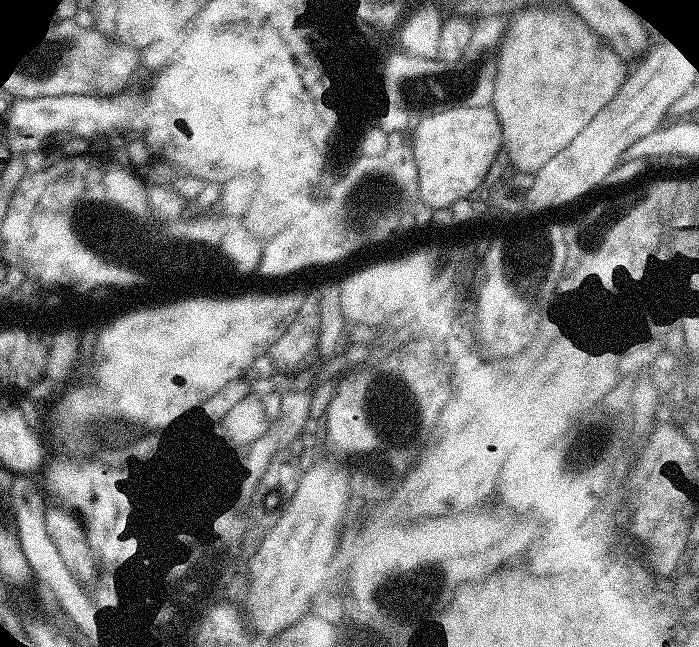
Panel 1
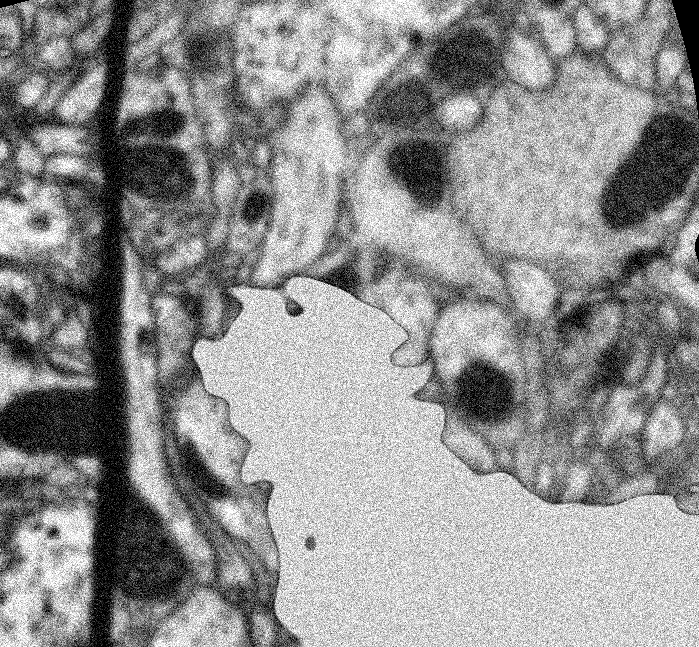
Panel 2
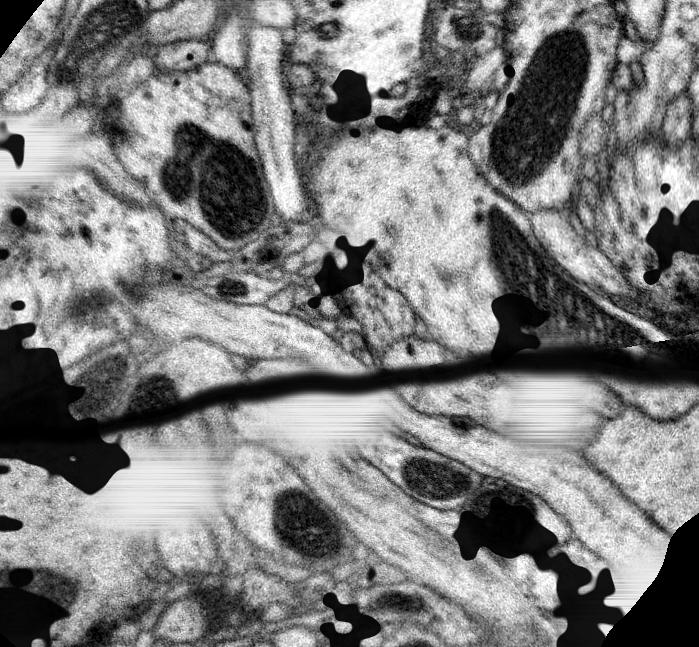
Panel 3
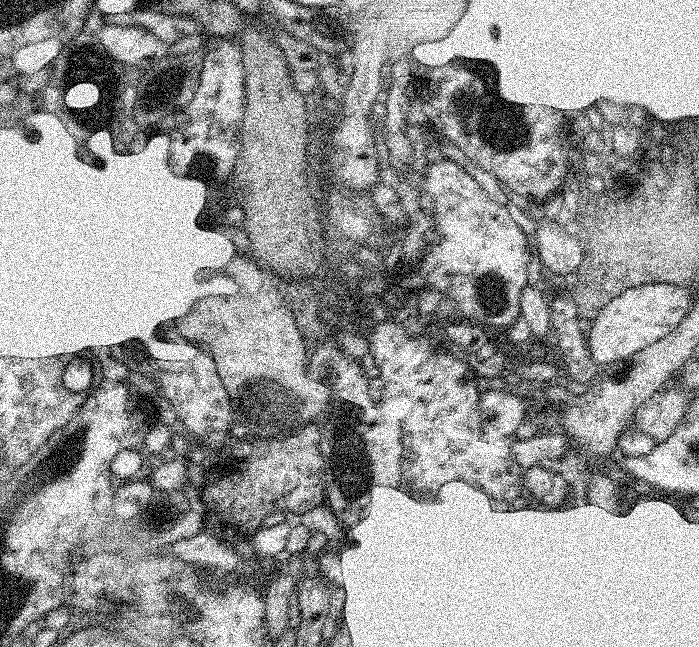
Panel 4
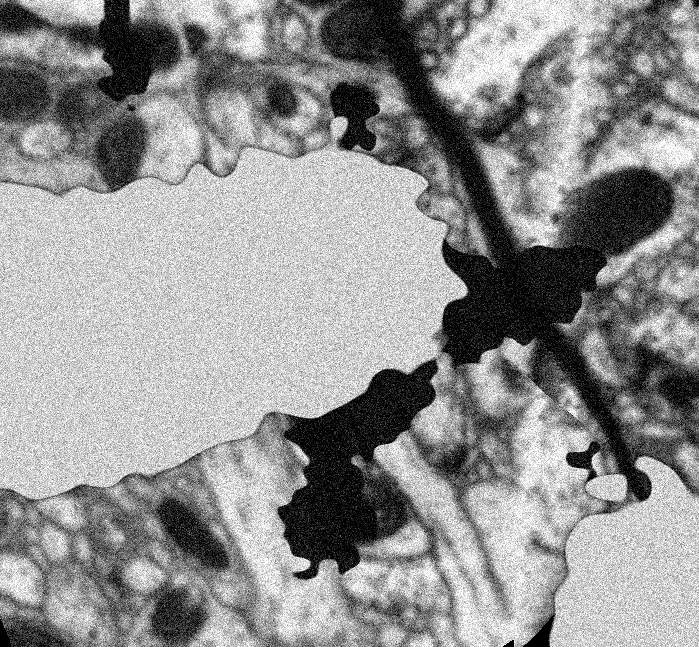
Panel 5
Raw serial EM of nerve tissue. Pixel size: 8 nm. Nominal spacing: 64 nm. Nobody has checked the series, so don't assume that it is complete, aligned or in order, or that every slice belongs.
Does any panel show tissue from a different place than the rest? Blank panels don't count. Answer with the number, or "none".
4

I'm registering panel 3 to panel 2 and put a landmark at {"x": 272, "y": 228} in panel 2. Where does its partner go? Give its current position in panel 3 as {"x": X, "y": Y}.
{"x": 244, "y": 307}

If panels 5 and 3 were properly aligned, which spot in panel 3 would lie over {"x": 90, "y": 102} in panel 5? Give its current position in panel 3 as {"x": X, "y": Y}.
{"x": 97, "y": 391}

